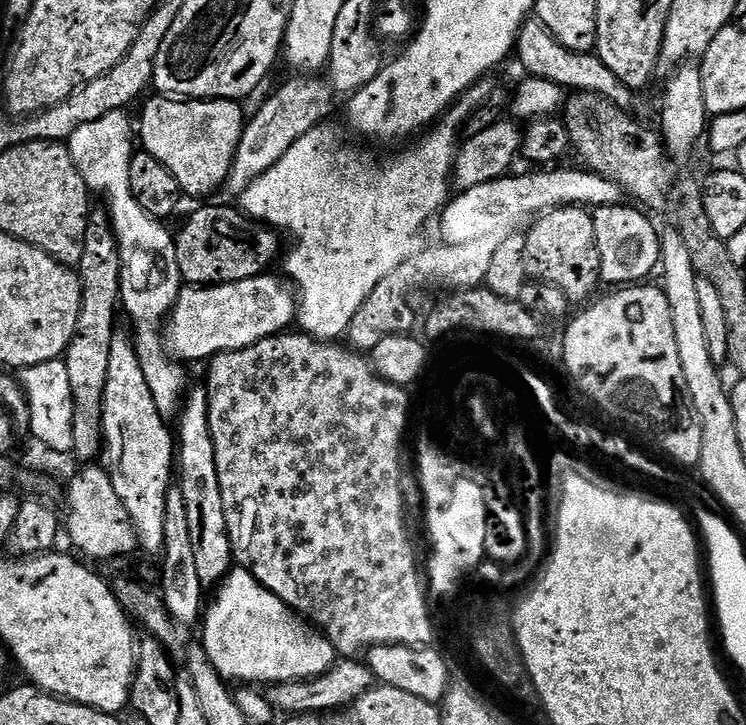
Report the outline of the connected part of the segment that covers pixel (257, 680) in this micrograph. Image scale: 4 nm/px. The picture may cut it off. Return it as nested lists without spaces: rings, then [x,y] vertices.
[[[236,566],[224,577],[216,597],[207,605],[202,616],[204,624],[204,653],[226,682],[240,680],[244,686],[267,686],[285,684],[291,680],[313,680],[330,670],[338,659],[336,647],[328,641],[323,632],[317,630],[299,612],[282,602],[270,590],[266,590],[245,568]]]

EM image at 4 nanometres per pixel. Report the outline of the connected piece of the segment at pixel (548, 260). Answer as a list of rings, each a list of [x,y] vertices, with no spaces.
[[[580,206],[555,208],[546,212],[526,232],[526,266],[529,277],[542,284],[553,284],[569,302],[584,300],[601,283],[598,242],[594,238],[592,212]]]

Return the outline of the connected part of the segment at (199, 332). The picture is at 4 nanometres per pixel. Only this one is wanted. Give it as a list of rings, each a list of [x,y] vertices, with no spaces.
[[[265,274],[242,282],[184,286],[162,328],[164,349],[174,360],[211,361],[213,356],[246,350],[293,327],[298,316],[298,296],[293,285],[279,275]]]

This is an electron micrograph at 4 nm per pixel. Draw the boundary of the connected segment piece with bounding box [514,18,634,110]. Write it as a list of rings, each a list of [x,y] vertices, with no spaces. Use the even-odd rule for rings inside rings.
[[[529,18],[524,21],[524,25],[520,27],[520,37],[516,39],[514,56],[515,59],[520,59],[520,64],[528,76],[537,76],[546,82],[554,82],[559,88],[571,90],[573,93],[593,92],[595,96],[606,98],[614,106],[625,110],[631,109],[633,89],[625,86],[618,78],[614,78],[614,73],[610,71],[610,66],[606,66],[606,62],[602,62],[599,56],[592,52],[566,50],[566,46],[562,46],[554,38],[554,34],[546,30],[541,20]]]

